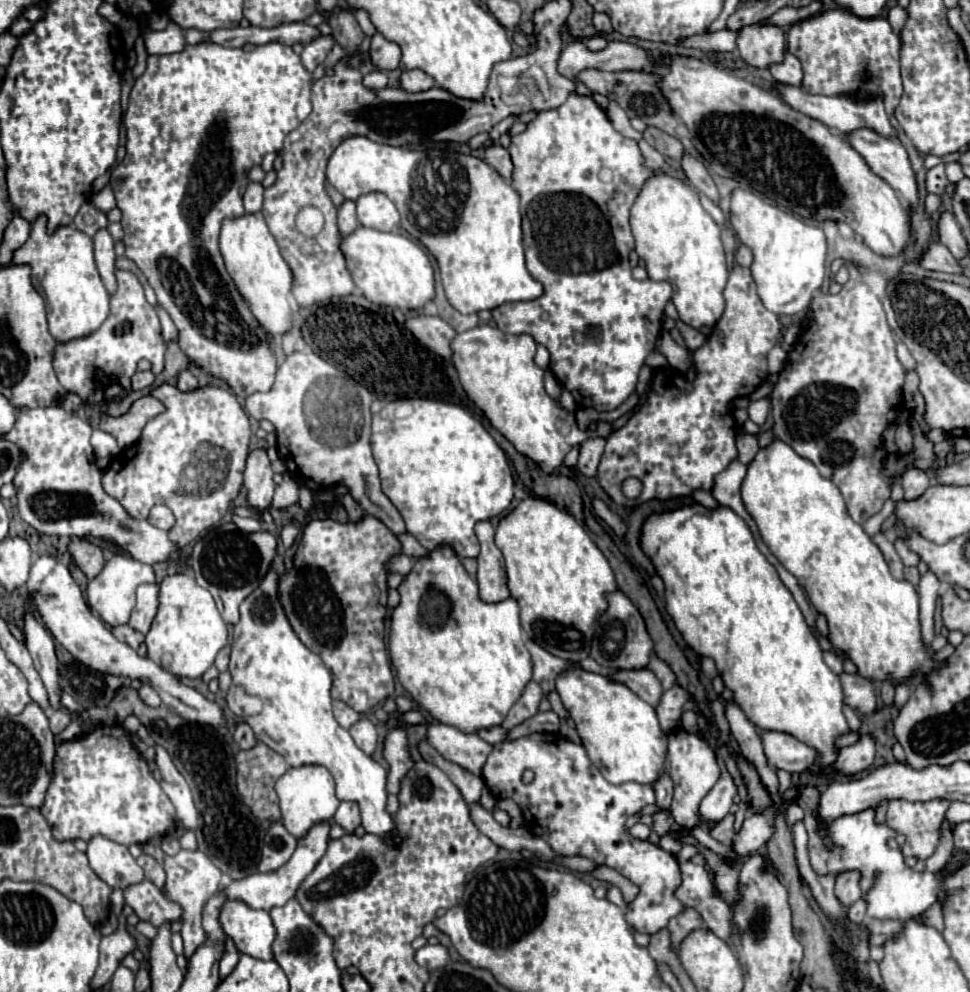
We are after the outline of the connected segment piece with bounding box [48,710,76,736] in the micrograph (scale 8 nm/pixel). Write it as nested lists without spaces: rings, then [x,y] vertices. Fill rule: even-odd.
[[[48,710],[48,718],[50,718],[50,728],[52,728],[52,732],[58,736],[66,726],[68,726],[68,722],[70,722],[70,718],[72,718],[72,714],[76,714],[76,712],[70,712],[70,710],[62,710],[62,712],[54,712],[54,710]]]

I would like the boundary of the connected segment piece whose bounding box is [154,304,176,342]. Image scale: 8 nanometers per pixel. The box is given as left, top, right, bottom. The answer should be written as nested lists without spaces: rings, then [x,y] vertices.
[[[156,304],[154,308],[156,308],[156,314],[158,314],[160,324],[162,324],[162,336],[164,336],[164,342],[168,342],[168,340],[172,340],[172,338],[176,336],[176,326],[174,326],[172,318],[168,316],[168,312],[166,312],[160,304]]]

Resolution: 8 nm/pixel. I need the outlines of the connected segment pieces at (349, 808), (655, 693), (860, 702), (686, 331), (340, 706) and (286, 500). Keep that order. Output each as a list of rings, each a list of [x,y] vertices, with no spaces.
[[[340,802],[336,814],[334,814],[334,822],[340,824],[348,834],[354,832],[356,826],[360,826],[360,808],[356,802]]]
[[[642,668],[642,670],[628,670],[628,672],[620,670],[612,678],[618,680],[618,682],[624,682],[632,692],[636,692],[644,702],[648,702],[654,708],[658,706],[662,694],[664,694],[662,684],[658,682],[658,678],[646,668]]]
[[[840,674],[840,682],[844,686],[844,702],[858,710],[860,714],[870,714],[876,710],[876,690],[874,682],[862,678],[860,674]]]
[[[680,324],[680,334],[682,334],[686,346],[688,346],[692,352],[706,342],[706,336],[704,336],[700,330],[696,330],[696,328],[688,326],[688,324]]]
[[[338,700],[334,702],[334,716],[336,716],[336,720],[338,720],[338,724],[342,728],[350,728],[352,724],[356,724],[360,720],[360,714],[358,712],[350,710],[344,702],[338,702]]]
[[[284,472],[284,482],[276,488],[276,494],[274,494],[274,500],[272,500],[272,506],[276,508],[286,508],[286,506],[292,506],[292,504],[298,504],[298,484],[296,480]]]

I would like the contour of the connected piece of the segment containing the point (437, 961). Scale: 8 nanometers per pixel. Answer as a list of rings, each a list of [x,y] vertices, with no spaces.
[[[426,944],[424,948],[420,948],[420,950],[416,952],[416,962],[418,962],[422,968],[428,968],[428,970],[442,968],[442,966],[448,964],[448,960],[450,960],[448,948],[444,948],[442,944],[436,944],[436,946]]]

